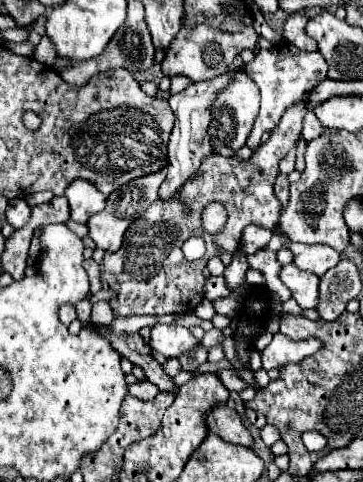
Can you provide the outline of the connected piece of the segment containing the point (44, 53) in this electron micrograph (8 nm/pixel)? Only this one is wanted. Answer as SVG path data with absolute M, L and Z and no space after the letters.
M44 35L42 41L36 45L36 49L34 49L34 59L38 59L40 63L46 63L46 65L52 65L52 63L54 63L54 59L56 59L54 47L52 47L52 43L50 43L50 39L48 39L46 35Z

